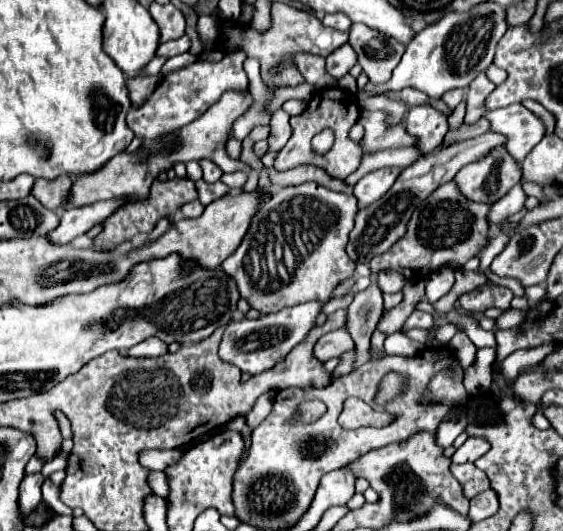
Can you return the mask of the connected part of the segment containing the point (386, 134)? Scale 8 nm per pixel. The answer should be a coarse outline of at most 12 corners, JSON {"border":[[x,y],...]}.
{"border":[[361,111],[363,154],[413,147],[401,125],[385,125],[385,113]]}

